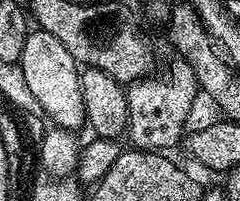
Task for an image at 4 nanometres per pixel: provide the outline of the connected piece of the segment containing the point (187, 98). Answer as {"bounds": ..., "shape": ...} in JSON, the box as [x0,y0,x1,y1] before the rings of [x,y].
{"bounds":[126,59,199,151],"shape":[[[179,59],[174,62],[171,75],[150,75],[126,88],[127,131],[131,135],[130,144],[138,150],[165,151],[184,136],[183,129],[199,90],[192,67]]]}

